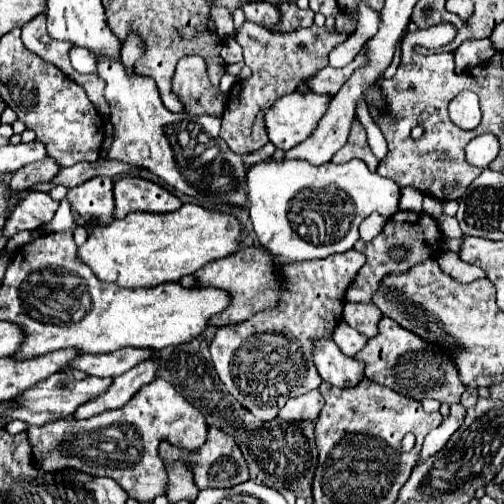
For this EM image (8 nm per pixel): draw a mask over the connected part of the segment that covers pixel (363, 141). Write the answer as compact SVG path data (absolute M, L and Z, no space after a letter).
M355 119L353 125L351 125L349 141L345 143L343 149L339 149L339 151L331 157L331 161L333 161L333 163L345 163L345 161L351 161L351 159L355 159L355 157L361 159L361 161L369 167L369 171L377 171L379 161L377 161L377 157L373 155L371 147L367 145L367 135L365 135L365 131L363 131L363 125L361 125L357 119Z

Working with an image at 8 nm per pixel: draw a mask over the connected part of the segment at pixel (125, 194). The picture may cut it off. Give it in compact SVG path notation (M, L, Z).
M123 177L115 181L115 211L113 217L125 217L131 211L145 213L171 213L181 207L181 201L159 187L141 177Z

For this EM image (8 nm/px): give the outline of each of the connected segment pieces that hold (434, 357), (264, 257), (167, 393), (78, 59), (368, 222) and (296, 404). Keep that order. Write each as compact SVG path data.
M381 319L379 321L379 333L367 341L367 345L357 353L357 361L365 363L365 377L371 381L377 381L381 385L387 385L389 389L397 393L405 393L407 397L413 397L421 401L423 397L431 397L445 403L459 403L459 397L465 391L465 385L461 385L457 377L457 369L453 361L445 359L441 349L437 345L425 345L415 333L409 333L407 329L401 329L395 321Z
M249 247L225 259L211 261L209 265L203 265L197 273L193 273L193 277L197 279L195 287L217 287L227 291L231 297L227 309L209 319L209 325L213 327L241 323L253 313L277 305L277 277L273 277L273 257L267 249Z
M153 379L143 385L127 405L115 411L99 413L97 417L83 421L53 421L43 427L27 427L33 461L43 471L75 469L93 477L115 479L129 497L141 501L153 501L157 495L165 495L165 481L161 481L161 459L157 447L161 441L185 449L197 451L207 441L205 417L193 409L167 381Z
M75 47L71 51L71 63L73 69L77 69L79 73L95 73L97 71L97 57L91 51L83 47Z
M377 212L365 218L359 226L360 239L365 242L375 238L385 226L387 219Z
M309 391L301 397L289 399L279 411L279 419L283 421L315 421L321 411L321 393Z

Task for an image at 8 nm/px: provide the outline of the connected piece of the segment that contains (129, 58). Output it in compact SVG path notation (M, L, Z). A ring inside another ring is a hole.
M131 33L129 35L129 41L123 45L121 49L121 63L125 67L125 71L129 75L133 75L133 65L137 61L137 57L143 53L143 45L141 45L141 39L137 37L137 33Z

